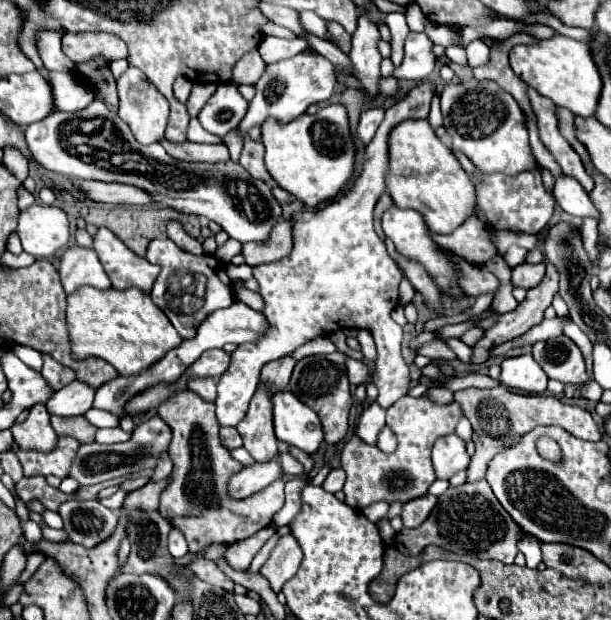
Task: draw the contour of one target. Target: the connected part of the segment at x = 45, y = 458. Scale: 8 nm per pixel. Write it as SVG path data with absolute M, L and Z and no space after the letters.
M58 437L58 445L50 453L40 451L16 451L24 475L56 475L60 479L68 477L68 469L72 465L72 457L76 455L80 443L72 437Z

